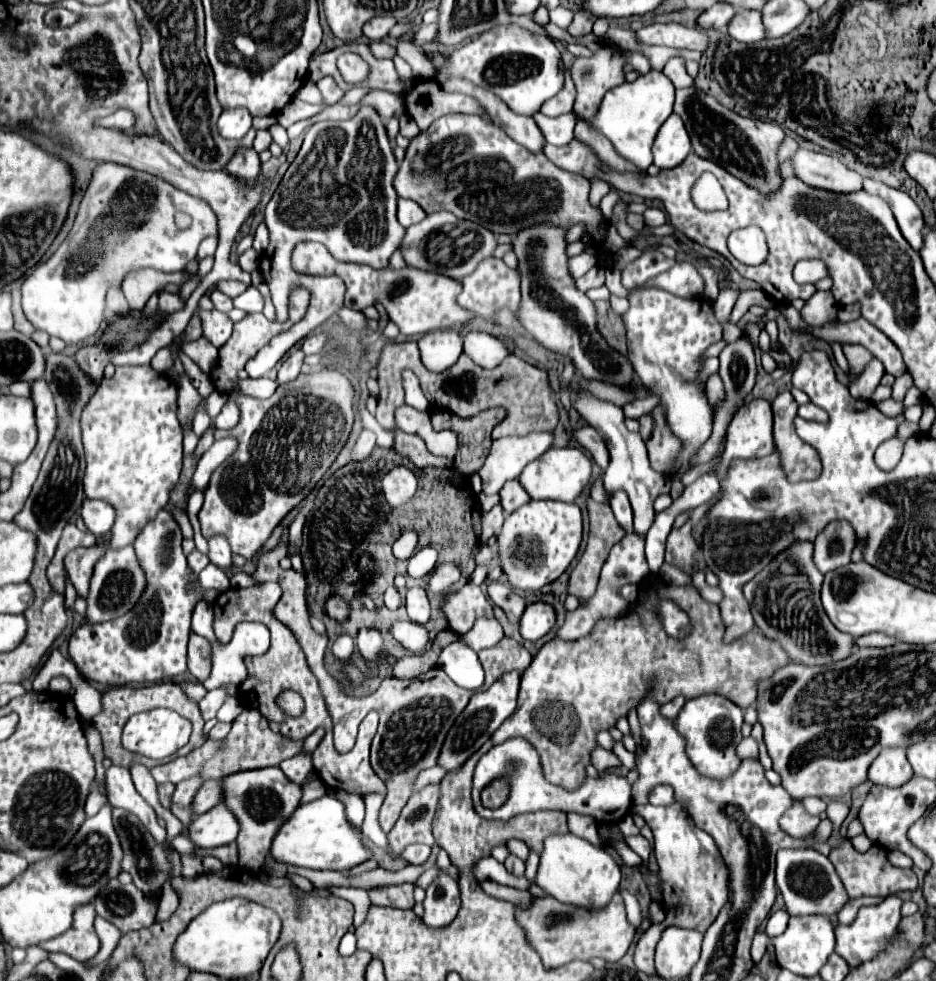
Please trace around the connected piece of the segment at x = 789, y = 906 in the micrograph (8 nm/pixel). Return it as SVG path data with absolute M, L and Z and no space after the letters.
M780 850L776 856L776 884L784 896L786 912L790 916L798 914L838 914L848 892L840 882L832 862L818 850Z

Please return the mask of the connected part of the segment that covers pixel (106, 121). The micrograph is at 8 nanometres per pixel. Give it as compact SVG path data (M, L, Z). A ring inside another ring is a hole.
M118 110L118 112L114 112L112 116L100 118L100 120L98 120L98 126L114 128L114 130L132 128L132 126L134 126L134 114L132 114L132 112L128 112L128 110Z

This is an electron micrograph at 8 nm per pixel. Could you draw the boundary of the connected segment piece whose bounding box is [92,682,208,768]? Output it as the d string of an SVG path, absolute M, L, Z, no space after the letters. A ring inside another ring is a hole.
M162 682L162 684L152 684L152 686L144 686L144 688L130 688L130 686L114 686L114 688L108 688L102 696L102 712L98 716L92 718L92 724L94 728L102 734L104 738L104 752L108 758L112 758L112 762L116 766L130 766L134 760L152 768L154 764L160 764L162 760L150 760L150 758L144 758L144 756L138 756L134 752L126 752L126 748L122 748L122 742L120 742L120 736L122 736L122 728L126 724L126 720L134 714L138 714L140 710L154 710L154 708L168 708L168 710L174 710L178 712L182 718L190 720L192 722L192 736L190 736L190 742L180 748L174 756L170 756L172 760L178 758L178 756L186 756L188 752L192 752L194 748L200 748L204 742L206 742L206 734L204 734L204 720L200 716L200 710L196 708L196 702L188 700L186 694L180 690L180 686L176 682Z

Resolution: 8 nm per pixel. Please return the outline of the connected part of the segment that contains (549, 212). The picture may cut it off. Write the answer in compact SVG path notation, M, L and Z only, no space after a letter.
M446 114L438 118L428 130L412 138L406 150L406 158L402 160L394 178L394 188L400 198L410 198L418 202L426 208L426 212L448 210L458 218L486 226L494 234L514 236L514 232L520 232L530 224L562 224L562 228L584 224L582 242L586 244L586 252L592 252L592 244L600 246L606 242L608 224L602 212L590 204L588 186L590 182L584 176L564 172L544 154L524 150L502 128L498 128L496 124L488 124L480 116L472 114Z

